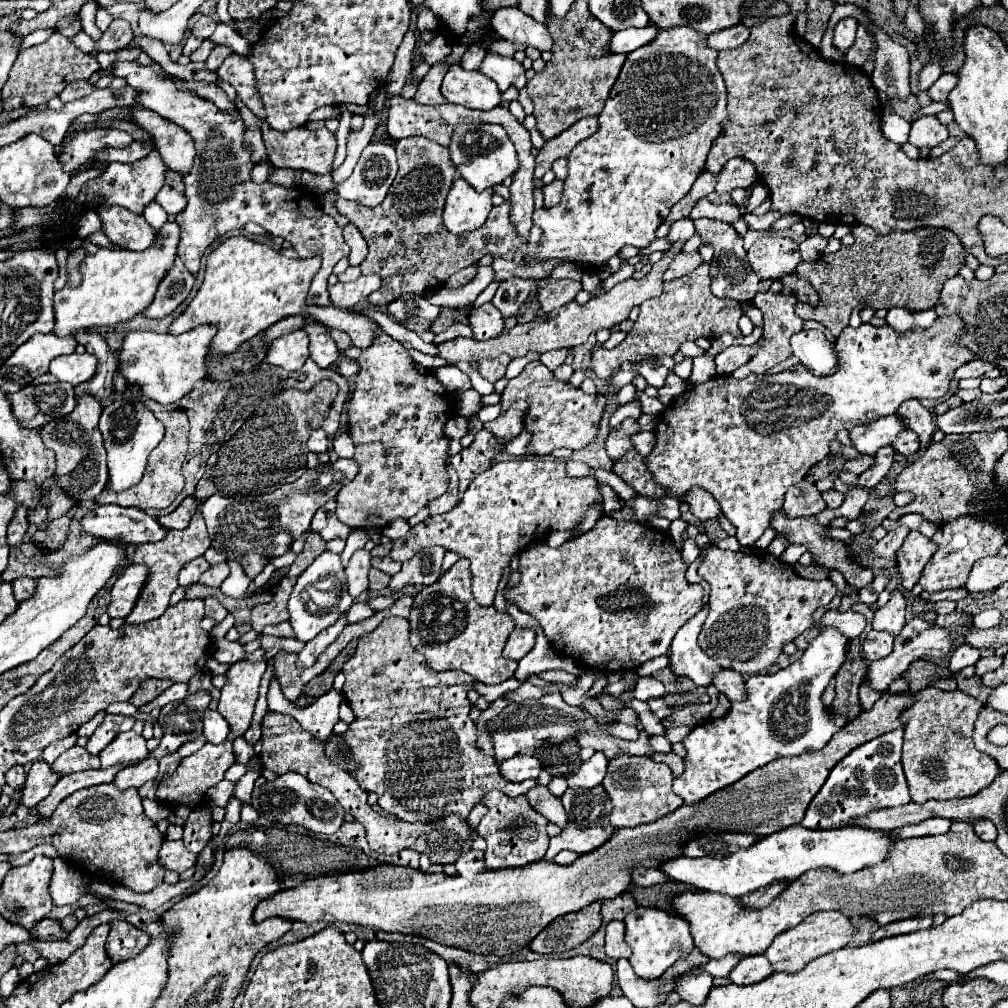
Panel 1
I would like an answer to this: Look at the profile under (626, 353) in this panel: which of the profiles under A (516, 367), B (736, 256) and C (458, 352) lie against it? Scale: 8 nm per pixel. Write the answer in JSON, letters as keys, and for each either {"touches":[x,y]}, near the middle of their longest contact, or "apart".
{"A":"apart","B":{"touches":[711,289]},"C":{"touches":[654,296]}}

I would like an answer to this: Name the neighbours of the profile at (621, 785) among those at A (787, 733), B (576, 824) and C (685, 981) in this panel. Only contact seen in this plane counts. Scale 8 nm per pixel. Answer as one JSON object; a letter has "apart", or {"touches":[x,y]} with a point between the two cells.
{"A":{"touches":[674,792]},"B":{"touches":[611,804]},"C":"apart"}

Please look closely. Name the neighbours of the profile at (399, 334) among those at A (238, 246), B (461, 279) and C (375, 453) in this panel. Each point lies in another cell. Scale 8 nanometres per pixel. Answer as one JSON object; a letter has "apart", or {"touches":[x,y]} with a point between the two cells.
{"A":{"touches":[370,318]},"B":"apart","C":{"touches":[391,337]}}

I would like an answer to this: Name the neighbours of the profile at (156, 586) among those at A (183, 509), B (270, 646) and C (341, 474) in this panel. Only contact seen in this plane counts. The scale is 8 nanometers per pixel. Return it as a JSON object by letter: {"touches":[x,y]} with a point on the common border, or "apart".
{"A":{"touches":[186,526]},"B":"apart","C":{"touches":[205,526]}}

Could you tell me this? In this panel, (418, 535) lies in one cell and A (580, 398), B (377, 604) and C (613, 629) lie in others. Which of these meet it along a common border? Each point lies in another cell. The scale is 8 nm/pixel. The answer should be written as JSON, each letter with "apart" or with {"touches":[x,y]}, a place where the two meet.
{"A":{"touches":[537,456]},"B":"apart","C":{"touches":[527,546]}}

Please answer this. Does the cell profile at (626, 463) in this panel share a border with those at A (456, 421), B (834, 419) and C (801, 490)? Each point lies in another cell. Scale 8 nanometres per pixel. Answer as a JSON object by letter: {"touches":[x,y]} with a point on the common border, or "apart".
{"A":"apart","B":{"touches":[652,478]},"C":"apart"}

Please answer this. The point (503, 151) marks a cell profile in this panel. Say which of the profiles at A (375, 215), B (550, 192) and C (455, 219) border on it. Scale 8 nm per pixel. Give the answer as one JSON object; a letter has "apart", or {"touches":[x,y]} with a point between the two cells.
{"A":{"touches":[452,162]},"B":"apart","C":{"touches":[472,186]}}

